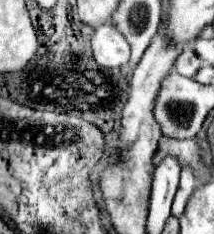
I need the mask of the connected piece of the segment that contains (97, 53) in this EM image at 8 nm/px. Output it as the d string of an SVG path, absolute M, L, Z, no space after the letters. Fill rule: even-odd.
M101 25L93 31L91 37L91 51L93 59L101 67L121 67L129 61L129 45L111 29L111 25Z

